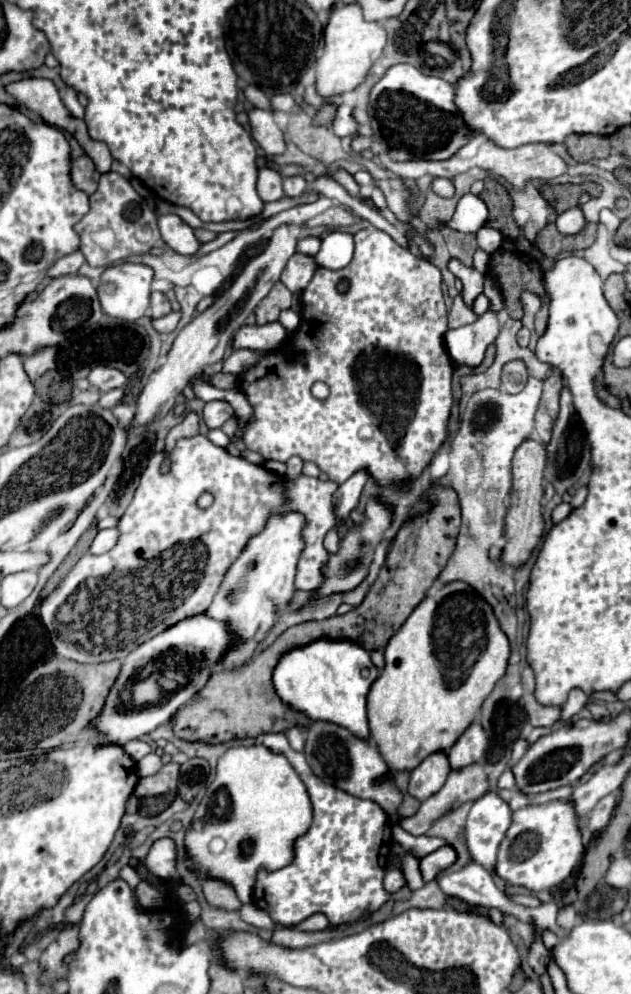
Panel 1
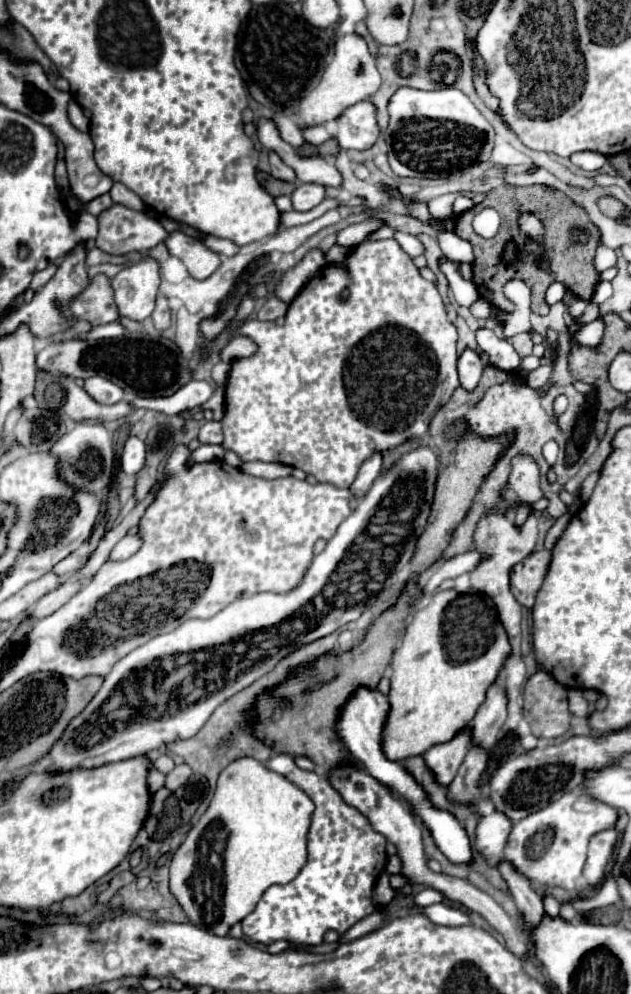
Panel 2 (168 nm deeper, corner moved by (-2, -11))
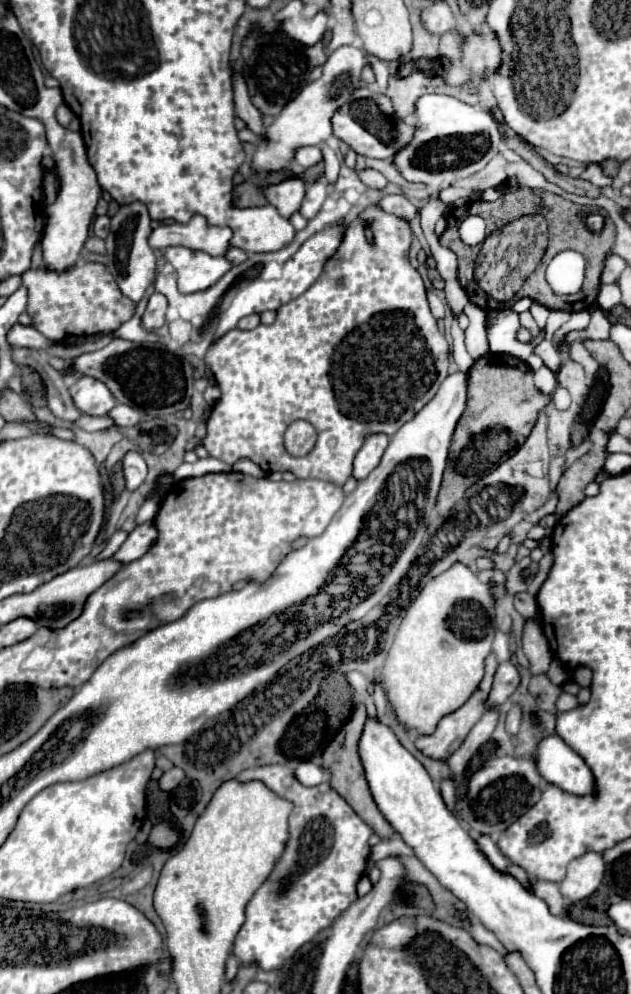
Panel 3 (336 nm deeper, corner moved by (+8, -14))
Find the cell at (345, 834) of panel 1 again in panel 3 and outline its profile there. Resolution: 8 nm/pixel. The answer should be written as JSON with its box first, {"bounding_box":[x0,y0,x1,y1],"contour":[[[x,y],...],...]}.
{"bounding_box":[234,765,374,971],"contour":[[[260,765],[242,771],[238,779],[260,779],[274,793],[294,803],[290,841],[268,881],[246,905],[246,921],[234,943],[240,963],[256,963],[264,971],[278,969],[318,931],[330,927],[356,899],[356,883],[364,875],[370,855],[368,839],[374,833],[328,783],[304,787],[284,765]]]}

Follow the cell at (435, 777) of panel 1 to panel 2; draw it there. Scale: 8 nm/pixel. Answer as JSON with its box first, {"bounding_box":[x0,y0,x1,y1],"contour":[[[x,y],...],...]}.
{"bounding_box":[424,726,472,784],"contour":[[[466,726],[452,740],[448,740],[444,744],[436,744],[434,748],[424,752],[426,764],[432,768],[432,772],[436,774],[436,780],[440,784],[452,782],[470,744],[472,744],[472,726]]]}

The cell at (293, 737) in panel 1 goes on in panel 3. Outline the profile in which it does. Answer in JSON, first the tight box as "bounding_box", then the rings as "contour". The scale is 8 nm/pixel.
{"bounding_box":[296,759,328,787],"contour":[[[310,759],[310,761],[300,761],[298,767],[296,767],[296,777],[300,783],[312,787],[312,785],[318,785],[318,783],[324,783],[328,779],[326,771],[320,767],[320,761],[318,759]]]}

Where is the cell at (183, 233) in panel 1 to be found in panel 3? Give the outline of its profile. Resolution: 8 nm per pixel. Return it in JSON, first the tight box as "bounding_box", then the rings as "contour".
{"bounding_box":[164,247,232,293],"contour":[[[168,247],[164,257],[176,269],[178,289],[182,293],[208,289],[232,267],[224,257],[214,257],[204,251],[190,251],[186,247]]]}

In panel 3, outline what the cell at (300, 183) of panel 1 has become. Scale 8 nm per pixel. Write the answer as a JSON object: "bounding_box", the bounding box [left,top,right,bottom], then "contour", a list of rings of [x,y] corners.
{"bounding_box":[300,179,330,219],"contour":[[[318,179],[310,185],[306,185],[306,195],[304,195],[302,205],[300,205],[300,215],[306,219],[314,217],[318,213],[320,205],[324,203],[324,199],[328,197],[328,193],[330,193],[330,187],[324,179]]]}

